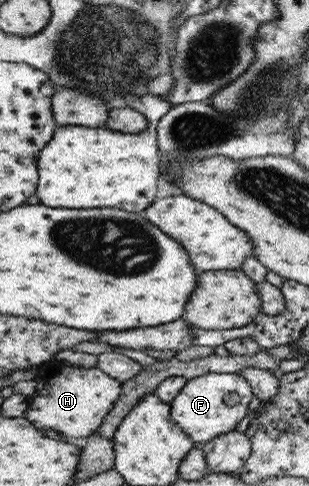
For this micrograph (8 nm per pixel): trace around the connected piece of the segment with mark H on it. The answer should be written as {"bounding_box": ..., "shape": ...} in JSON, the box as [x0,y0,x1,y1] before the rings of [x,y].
{"bounding_box":[28,361,122,438],"shape":[[[61,361],[48,376],[38,376],[37,390],[30,397],[28,418],[38,428],[56,428],[70,438],[86,438],[105,422],[121,396],[122,384],[96,365],[75,367]]]}

